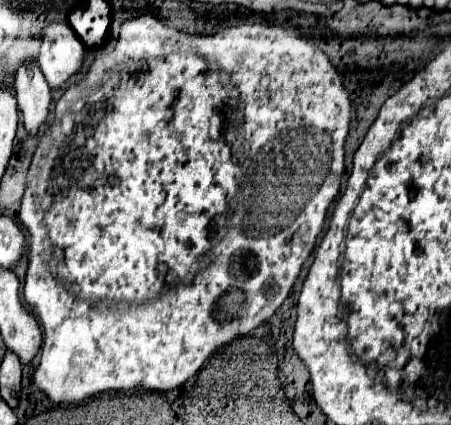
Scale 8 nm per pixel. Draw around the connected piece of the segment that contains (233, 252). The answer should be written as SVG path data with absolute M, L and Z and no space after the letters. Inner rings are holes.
M138 16L138 18L122 24L120 38L118 38L118 52L128 56L128 58L124 58L126 62L128 60L144 60L146 56L158 56L158 52L162 52L162 44L168 44L172 50L192 50L194 54L192 52L172 52L166 56L166 60L154 60L144 74L134 76L130 80L112 76L86 98L66 92L56 106L58 108L56 122L48 130L44 130L42 144L38 146L32 166L28 170L27 188L18 213L23 228L32 237L32 245L28 248L30 260L28 276L26 276L24 284L24 300L38 314L38 322L44 332L42 360L34 372L34 384L56 404L82 402L84 398L94 396L104 390L106 392L112 392L112 390L126 392L126 390L144 386L148 390L166 392L172 388L180 388L190 376L194 376L200 370L200 366L218 348L230 344L238 336L252 332L280 308L280 304L286 300L292 284L296 282L304 260L314 250L316 238L326 222L326 210L340 190L340 176L344 172L344 142L346 142L348 124L350 124L348 94L342 88L342 80L340 80L338 72L334 70L334 66L330 64L330 60L326 58L326 54L322 54L310 40L300 38L296 28L262 26L262 24L244 24L242 22L238 26L226 28L214 36L186 36L186 34L166 28L162 22L158 22L152 16ZM243 182L246 182L246 188L242 188L242 192L236 196L236 192L240 190L240 183ZM86 184L90 186L88 192L82 190ZM230 196L236 196L236 200L230 200L230 204L228 204L228 222L226 222L228 232L214 246L214 252L210 252L210 268L206 268L206 272L202 272L202 276L198 276L198 280L186 282L190 276L200 272L198 260L202 264L202 258L212 248L216 234L224 232L226 200ZM230 290L242 292L246 310L242 316L230 318L228 322L224 322L224 320L214 318L214 312L216 312L220 298ZM92 298L102 300L102 304L106 304L106 306L116 306L116 304L130 306L130 314L102 316L102 308L98 308L98 304L86 304L86 300L92 300Z

